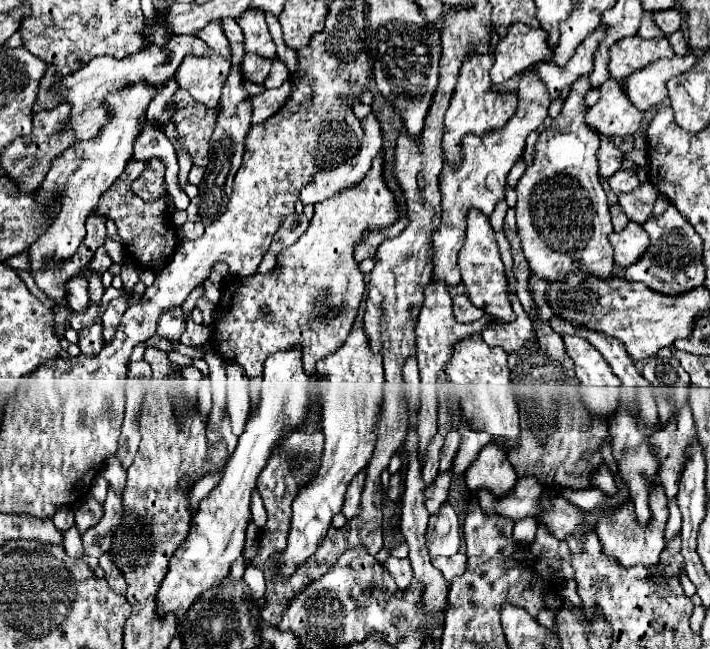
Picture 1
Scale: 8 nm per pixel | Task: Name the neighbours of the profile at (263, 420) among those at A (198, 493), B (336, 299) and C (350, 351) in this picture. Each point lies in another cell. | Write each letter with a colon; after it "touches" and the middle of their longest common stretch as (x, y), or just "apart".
A: touches (208, 493)
B: touches (286, 351)
C: touches (320, 384)

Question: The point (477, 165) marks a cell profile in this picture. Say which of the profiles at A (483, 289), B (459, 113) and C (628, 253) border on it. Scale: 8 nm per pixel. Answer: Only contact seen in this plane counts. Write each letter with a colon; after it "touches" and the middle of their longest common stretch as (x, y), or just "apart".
A: touches (465, 239)
B: touches (481, 135)
C: apart

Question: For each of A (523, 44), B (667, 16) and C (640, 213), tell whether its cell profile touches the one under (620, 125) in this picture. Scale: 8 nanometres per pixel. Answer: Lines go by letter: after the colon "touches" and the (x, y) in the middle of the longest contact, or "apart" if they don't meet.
A: apart
B: apart
C: apart

